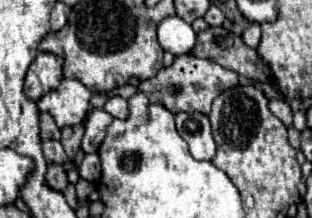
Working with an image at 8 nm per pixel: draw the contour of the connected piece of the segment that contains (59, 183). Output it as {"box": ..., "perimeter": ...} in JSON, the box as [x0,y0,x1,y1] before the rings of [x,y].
{"box":[46,165,68,191],"perimeter":[[[48,165],[48,173],[46,173],[46,185],[54,191],[64,191],[68,187],[68,179],[66,179],[66,171],[62,165]]]}

